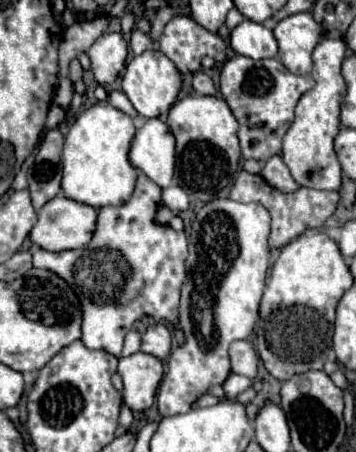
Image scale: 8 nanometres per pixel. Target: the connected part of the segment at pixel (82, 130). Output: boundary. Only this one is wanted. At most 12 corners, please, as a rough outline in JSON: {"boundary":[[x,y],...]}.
{"boundary":[[109,103],[65,135],[63,193],[95,209],[127,203],[135,127]]}

